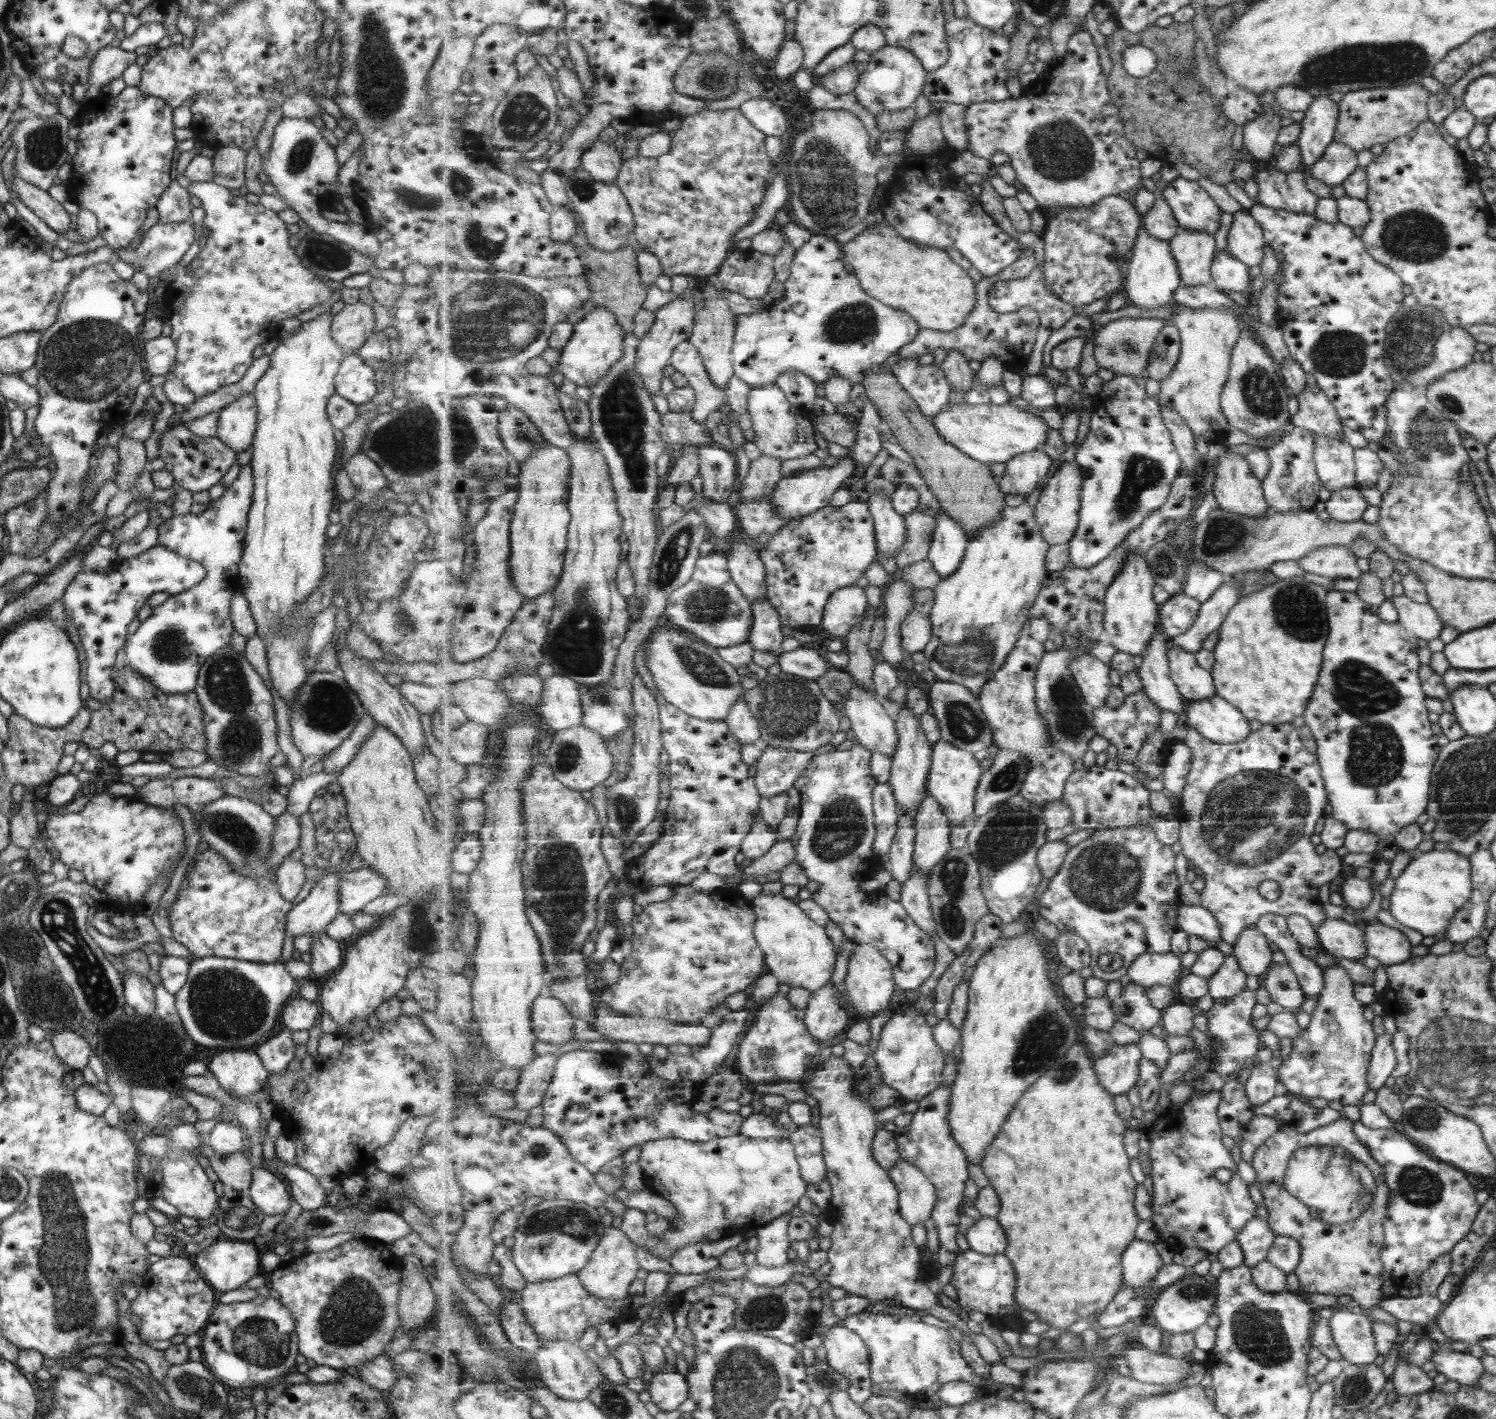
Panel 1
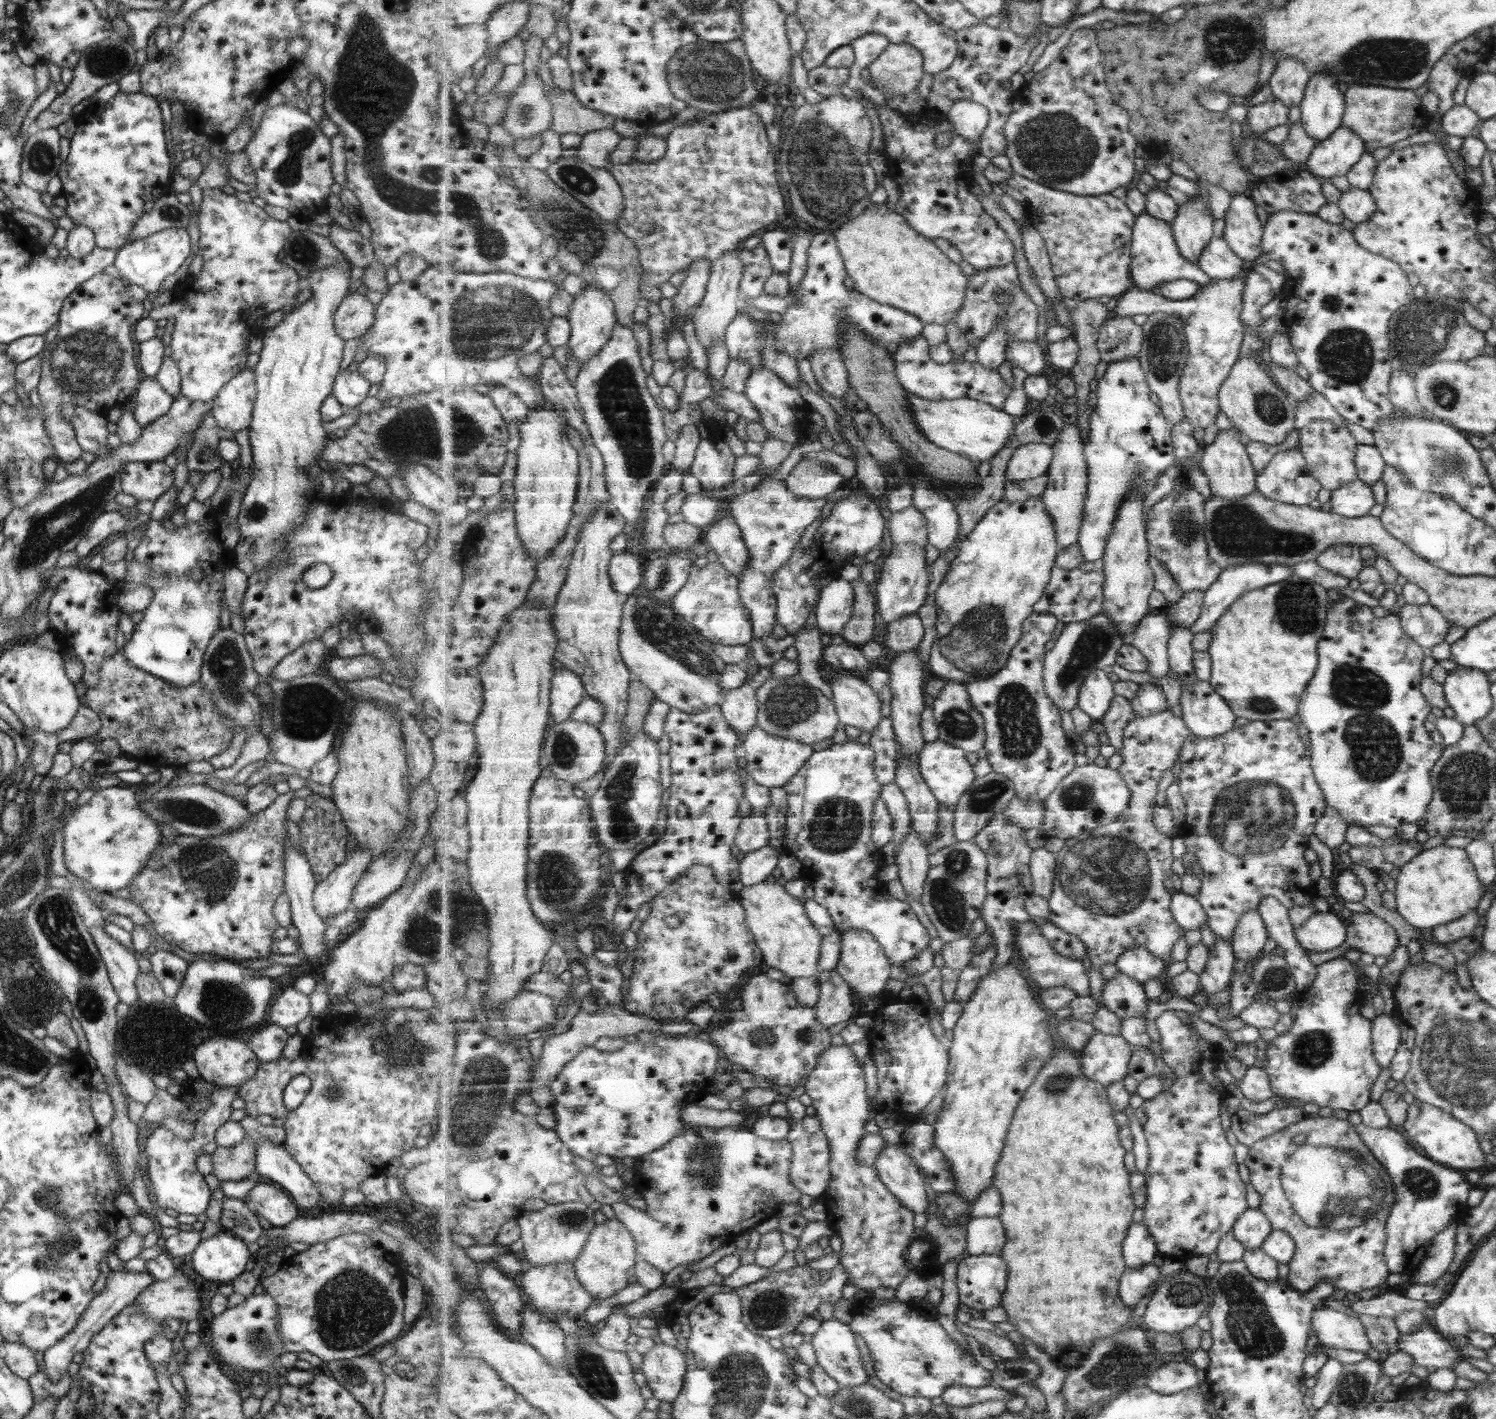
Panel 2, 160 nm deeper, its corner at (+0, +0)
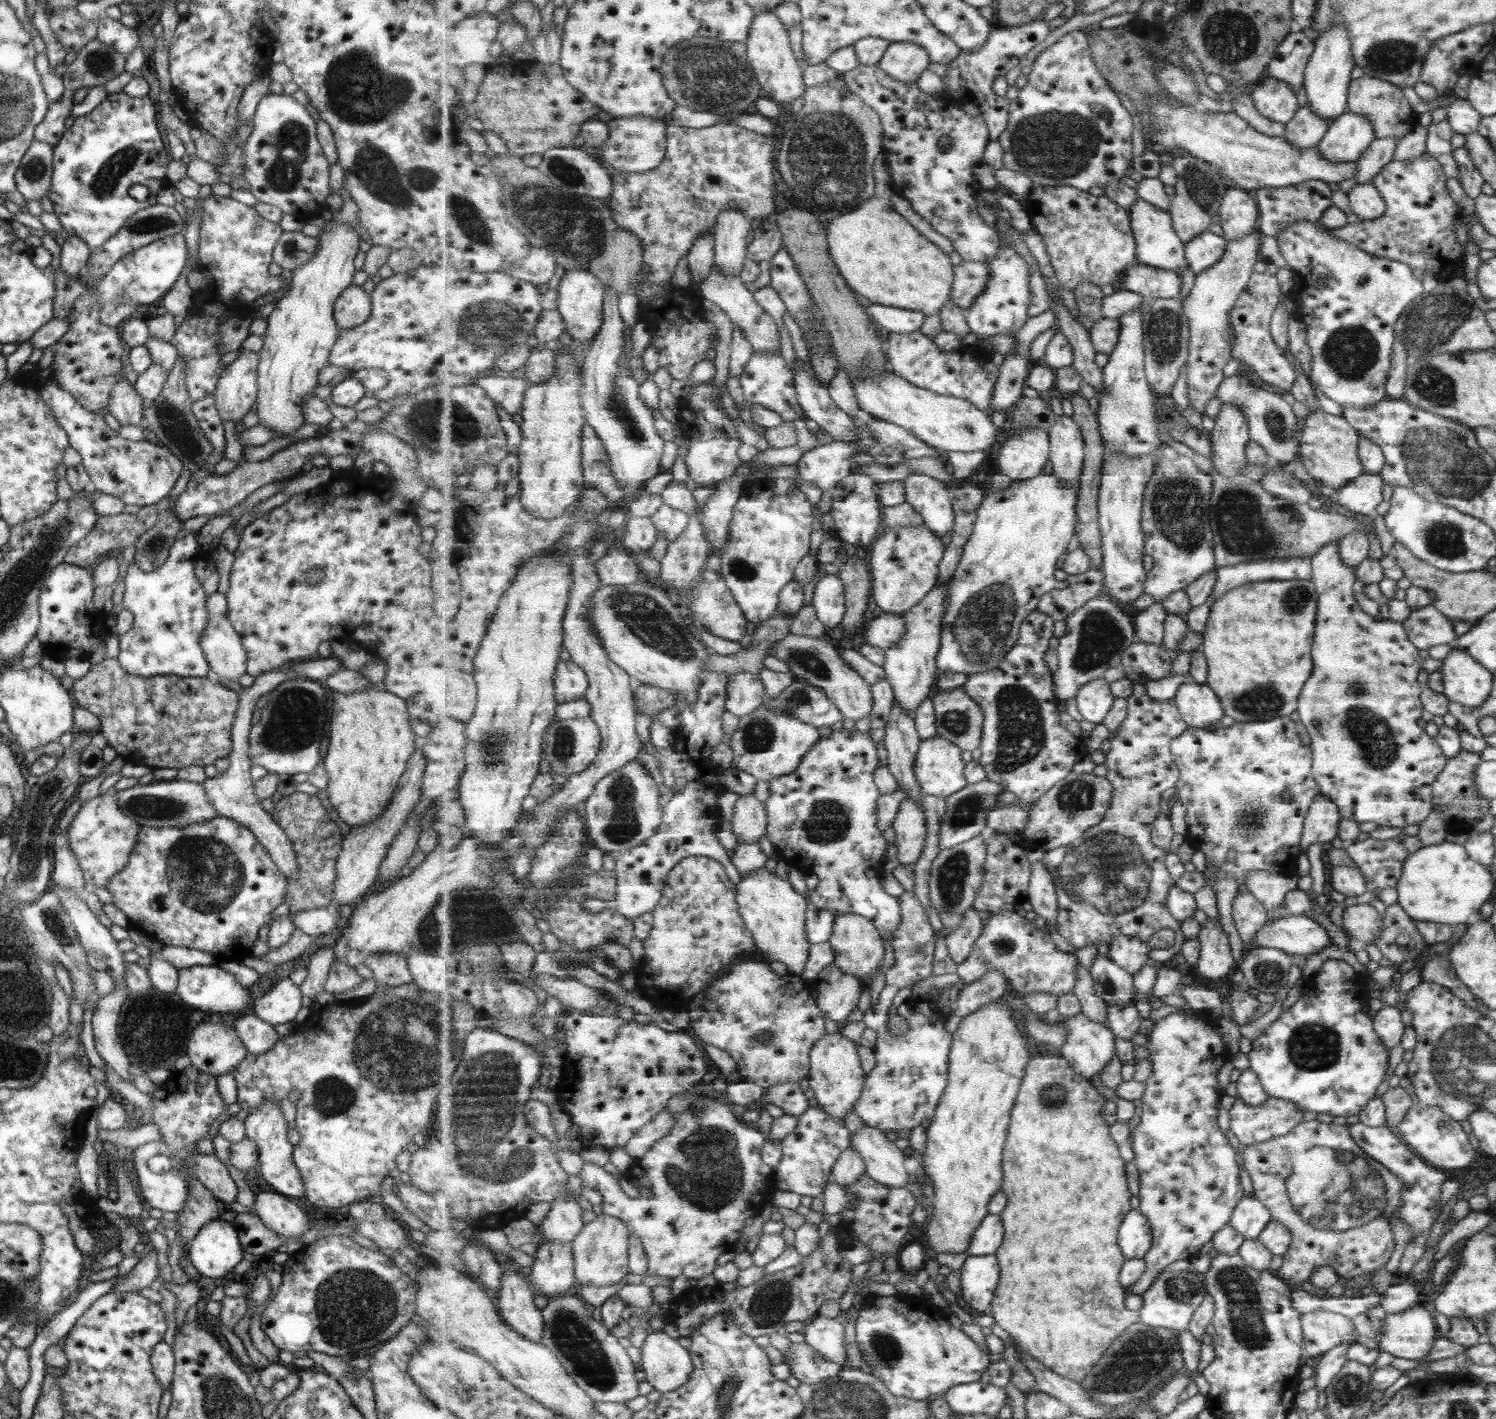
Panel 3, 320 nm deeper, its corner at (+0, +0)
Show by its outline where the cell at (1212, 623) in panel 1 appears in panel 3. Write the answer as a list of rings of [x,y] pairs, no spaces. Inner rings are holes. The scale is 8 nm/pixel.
[[[1270,558],[1259,561],[1218,567],[1213,602],[1219,602],[1235,587],[1249,582],[1310,580],[1310,558]]]

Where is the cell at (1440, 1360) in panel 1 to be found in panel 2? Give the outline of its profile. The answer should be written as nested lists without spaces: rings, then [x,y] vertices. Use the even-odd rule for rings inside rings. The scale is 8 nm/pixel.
[[[1423,1320],[1410,1333],[1399,1335],[1394,1349],[1412,1357],[1412,1366],[1407,1372],[1401,1372],[1390,1378],[1390,1384],[1397,1386],[1412,1374],[1412,1368],[1415,1366],[1433,1366],[1435,1369],[1452,1370],[1456,1365],[1455,1359],[1460,1356],[1438,1331],[1433,1330],[1427,1320]]]

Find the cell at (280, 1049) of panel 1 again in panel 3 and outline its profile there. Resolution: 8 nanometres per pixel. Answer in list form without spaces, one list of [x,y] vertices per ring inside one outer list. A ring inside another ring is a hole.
[[[243,1013],[227,1021],[234,1027],[247,1053],[261,1054],[279,1038],[273,1026],[259,1020],[254,1014]]]

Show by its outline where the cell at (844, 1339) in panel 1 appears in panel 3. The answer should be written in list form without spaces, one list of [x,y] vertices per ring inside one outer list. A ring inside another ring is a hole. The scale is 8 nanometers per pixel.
[[[817,1314],[804,1330],[805,1341],[827,1360],[845,1366],[845,1325],[835,1318]]]

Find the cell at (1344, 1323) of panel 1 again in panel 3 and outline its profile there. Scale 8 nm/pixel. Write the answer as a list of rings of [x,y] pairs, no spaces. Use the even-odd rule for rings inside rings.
[[[1325,1310],[1306,1312],[1300,1316],[1299,1324],[1305,1358],[1323,1355],[1343,1342],[1356,1342],[1357,1334],[1352,1322],[1337,1313]]]

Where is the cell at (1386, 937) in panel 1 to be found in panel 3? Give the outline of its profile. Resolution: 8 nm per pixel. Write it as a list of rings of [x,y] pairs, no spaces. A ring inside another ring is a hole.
[[[1371,902],[1344,905],[1341,924],[1350,938],[1374,944],[1378,939],[1382,917],[1373,909]]]

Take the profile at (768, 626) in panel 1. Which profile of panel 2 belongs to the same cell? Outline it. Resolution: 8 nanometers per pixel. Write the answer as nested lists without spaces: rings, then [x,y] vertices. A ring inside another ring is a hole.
[[[772,477],[766,482],[759,481],[754,489],[737,495],[729,503],[750,554],[750,565],[738,579],[743,605],[751,611],[755,637],[773,636],[773,630],[779,624],[777,596],[773,592],[774,572],[794,556],[795,547],[801,542],[805,530],[822,516],[827,506],[830,504],[826,499],[796,495],[787,488],[784,480]]]

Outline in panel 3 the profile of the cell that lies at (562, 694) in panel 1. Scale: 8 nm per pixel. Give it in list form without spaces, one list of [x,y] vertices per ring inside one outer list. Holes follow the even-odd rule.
[[[571,659],[559,662],[554,683],[556,696],[561,704],[585,698],[587,689],[590,688],[588,674]]]

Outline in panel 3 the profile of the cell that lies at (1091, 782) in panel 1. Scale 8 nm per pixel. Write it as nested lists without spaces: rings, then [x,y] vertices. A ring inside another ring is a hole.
[[[1092,773],[1069,774],[1031,806],[1027,826],[1019,833],[1027,849],[1041,848],[1049,852],[1078,841],[1092,827],[1097,826],[1111,806],[1113,783]]]

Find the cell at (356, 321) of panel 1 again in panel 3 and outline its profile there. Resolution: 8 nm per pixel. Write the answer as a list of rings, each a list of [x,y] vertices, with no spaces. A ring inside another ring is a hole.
[[[347,286],[336,296],[332,307],[332,317],[339,330],[347,330],[365,322],[371,310],[368,286]]]

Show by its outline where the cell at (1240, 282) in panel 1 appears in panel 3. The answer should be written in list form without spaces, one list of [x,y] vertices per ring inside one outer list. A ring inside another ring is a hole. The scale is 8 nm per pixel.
[[[1211,230],[1195,236],[1195,240],[1186,244],[1186,259],[1190,269],[1197,274],[1204,273],[1225,256],[1227,244],[1229,242],[1225,237]]]

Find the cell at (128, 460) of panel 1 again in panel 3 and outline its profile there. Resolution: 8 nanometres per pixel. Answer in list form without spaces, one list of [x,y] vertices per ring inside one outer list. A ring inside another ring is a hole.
[[[124,376],[120,379],[111,386],[106,409],[120,426],[125,424],[140,426],[143,421],[143,397],[128,384]]]

